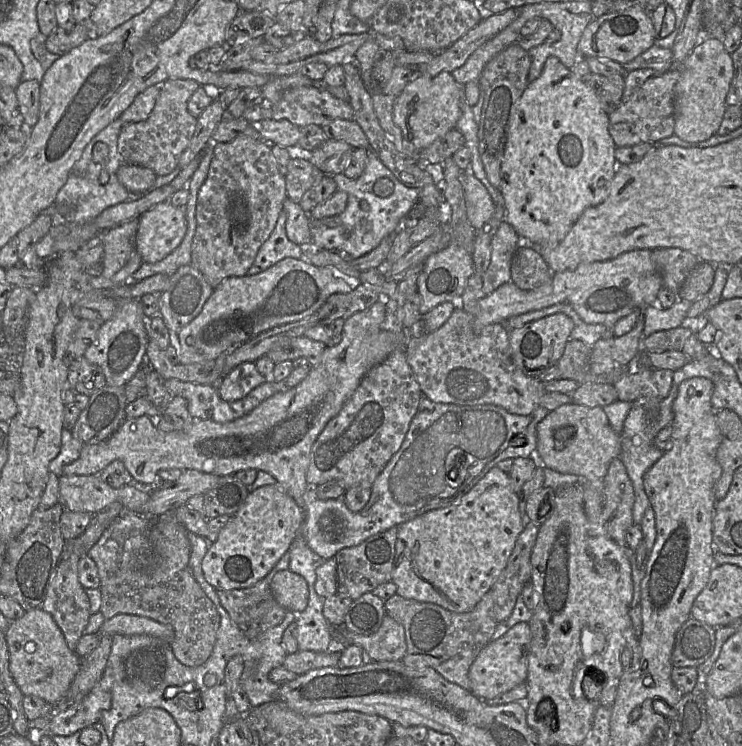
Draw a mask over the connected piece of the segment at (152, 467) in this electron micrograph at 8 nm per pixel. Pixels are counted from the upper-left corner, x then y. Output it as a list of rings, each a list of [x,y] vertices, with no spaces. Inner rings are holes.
[[[381,298],[371,307],[345,319],[341,342],[325,348],[320,362],[316,366],[310,366],[310,372],[304,380],[295,387],[275,393],[241,418],[226,423],[195,419],[189,429],[170,432],[160,430],[155,420],[146,415],[125,418],[120,427],[107,439],[96,444],[83,444],[79,458],[64,466],[63,475],[99,474],[115,460],[122,461],[133,479],[142,484],[156,483],[158,472],[168,468],[194,469],[219,477],[235,475],[241,470],[255,469],[271,474],[277,480],[277,485],[304,509],[303,494],[312,488],[306,480],[310,451],[321,431],[339,413],[372,367],[384,361],[396,348],[405,348],[412,336],[424,333],[421,320],[416,328],[408,330],[403,326],[401,333],[384,330],[381,328],[384,318],[385,300]]]

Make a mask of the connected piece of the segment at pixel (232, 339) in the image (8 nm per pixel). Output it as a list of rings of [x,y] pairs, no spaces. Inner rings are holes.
[[[284,258],[255,275],[231,276],[213,288],[201,312],[175,336],[181,364],[214,360],[233,348],[251,340],[258,334],[277,326],[299,321],[315,312],[331,295],[351,292],[360,282],[358,278],[333,273],[329,268],[318,267],[306,260]]]

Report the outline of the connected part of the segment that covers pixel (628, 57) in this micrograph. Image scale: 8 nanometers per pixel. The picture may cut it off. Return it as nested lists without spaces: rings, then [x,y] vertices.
[[[630,7],[609,12],[586,27],[577,47],[577,62],[588,57],[607,58],[626,64],[654,45],[656,40],[651,15],[640,8]]]

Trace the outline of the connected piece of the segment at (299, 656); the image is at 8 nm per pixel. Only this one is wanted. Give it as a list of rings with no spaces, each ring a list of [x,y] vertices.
[[[300,651],[287,654],[282,667],[296,675],[306,674],[313,669],[336,667],[341,653],[338,651],[313,652]]]

